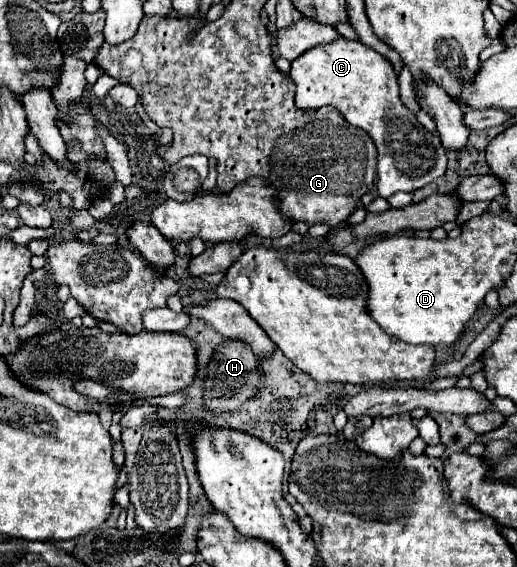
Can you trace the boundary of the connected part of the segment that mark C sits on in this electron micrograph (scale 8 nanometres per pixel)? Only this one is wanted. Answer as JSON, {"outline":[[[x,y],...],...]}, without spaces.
{"outline":[[[338,37],[330,43],[320,43],[316,47],[308,49],[308,51],[304,51],[300,57],[296,57],[292,61],[292,69],[290,69],[288,77],[296,85],[296,91],[294,91],[296,107],[318,109],[318,107],[324,107],[324,105],[332,105],[344,115],[344,119],[348,123],[364,129],[374,139],[374,143],[378,147],[378,181],[376,181],[376,187],[378,187],[380,197],[388,199],[390,195],[394,195],[398,191],[412,193],[412,191],[432,183],[436,177],[444,175],[444,171],[446,171],[446,151],[442,147],[440,137],[436,133],[426,131],[424,125],[418,123],[416,115],[402,105],[400,93],[398,93],[398,79],[396,79],[392,65],[380,53],[376,53],[372,47],[368,47],[360,41],[344,39],[344,37]]]}

